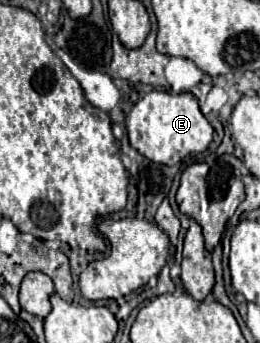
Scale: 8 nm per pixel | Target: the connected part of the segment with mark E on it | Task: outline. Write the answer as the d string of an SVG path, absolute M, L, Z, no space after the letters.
M151 91L135 103L131 113L125 117L125 127L131 147L149 161L163 165L179 164L185 155L205 151L213 139L213 127L199 111L193 93L171 95L167 91Z

